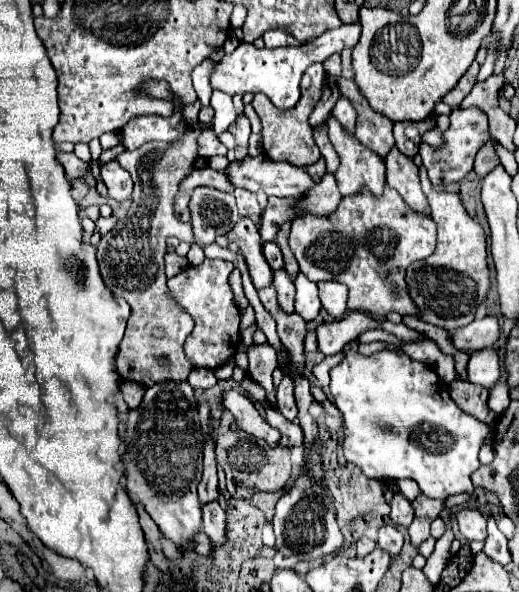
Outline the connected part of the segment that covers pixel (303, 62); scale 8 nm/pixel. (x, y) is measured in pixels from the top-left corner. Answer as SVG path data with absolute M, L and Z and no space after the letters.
M354 22L354 24L344 24L336 30L324 32L318 38L314 38L298 48L282 46L282 48L258 50L254 44L240 42L240 46L232 54L224 56L218 62L218 66L212 74L212 88L222 90L230 96L234 96L234 94L242 96L246 92L250 92L250 94L262 92L270 98L270 102L276 108L288 110L294 104L298 104L298 100L300 100L300 78L302 78L304 70L314 62L324 62L328 56L340 54L344 48L354 48L358 42L358 36L360 36L360 22Z

